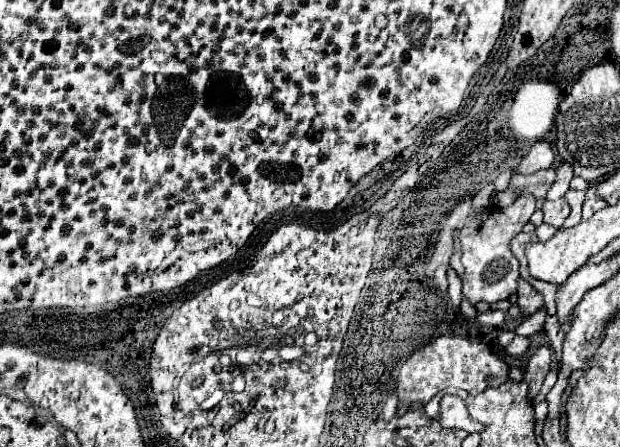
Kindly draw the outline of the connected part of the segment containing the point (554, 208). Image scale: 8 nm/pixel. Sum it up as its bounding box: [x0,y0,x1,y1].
[543,200,569,228]

